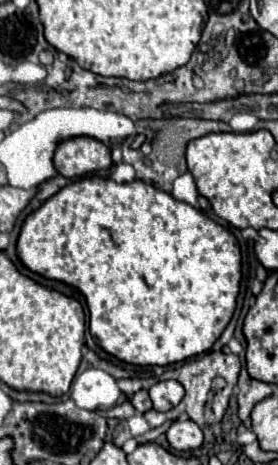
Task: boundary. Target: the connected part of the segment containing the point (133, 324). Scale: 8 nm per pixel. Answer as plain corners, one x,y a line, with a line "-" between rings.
93,174
93,176
85,176
85,178
79,178
71,184
67,184
63,190
59,190
55,196
51,196
41,208
37,208
31,216
27,216
27,220
21,228
19,240
17,240
17,254
31,272
37,272
45,278
61,280
69,286
75,286
87,300
89,330
91,330
93,338
99,340
99,346
105,352
117,356
119,360
123,360
127,364
167,366
167,364
181,362
191,356
207,352
215,344
215,340
221,336
225,326
229,324
229,320
235,312
235,306
237,306
237,294
239,294
239,284
241,284
241,250
239,250
235,236
227,228
223,228
221,224
217,224
215,220
205,216
201,210
197,210
195,206
175,200
169,192
163,192
143,180
117,184
111,178
101,178
101,176

